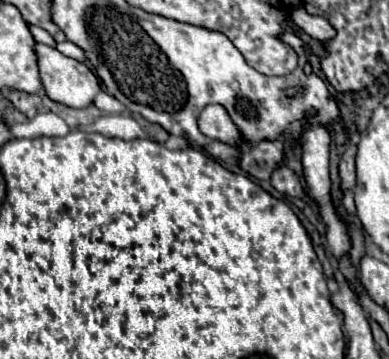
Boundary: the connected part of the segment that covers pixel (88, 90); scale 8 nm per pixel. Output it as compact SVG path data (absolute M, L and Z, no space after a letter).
M37 43L33 49L35 49L35 55L37 55L41 85L43 85L43 89L45 89L49 99L53 99L57 103L63 103L67 107L75 107L75 109L87 107L93 101L93 97L97 95L101 85L99 85L95 73L87 65L83 65L83 63L79 63L75 59L65 57L55 47L47 47L47 45Z

